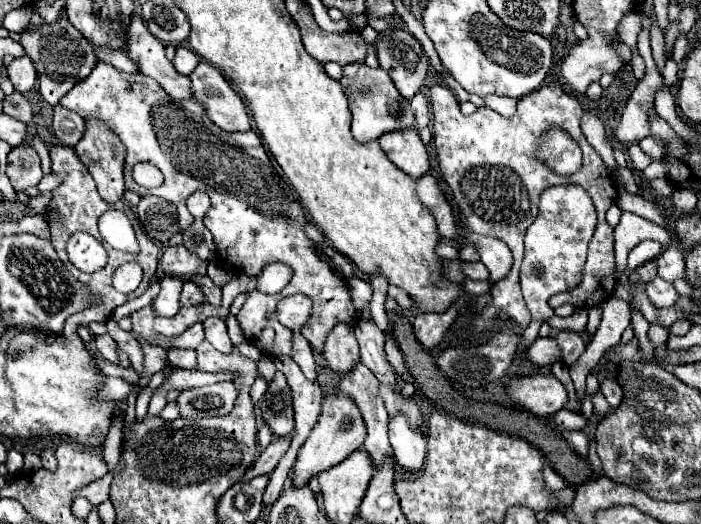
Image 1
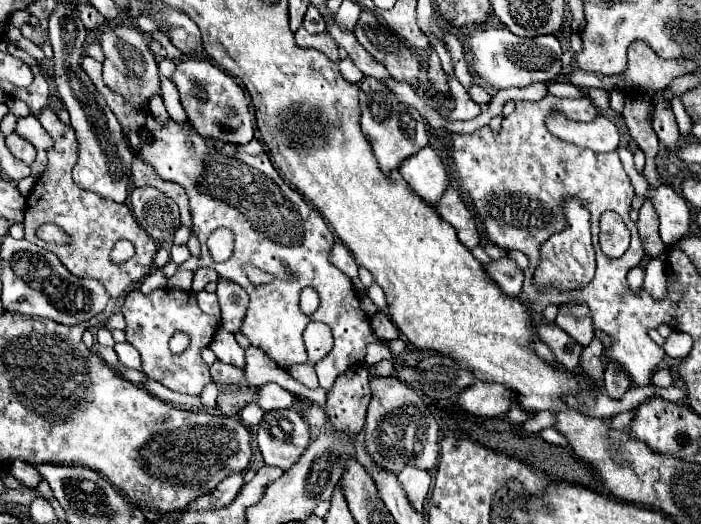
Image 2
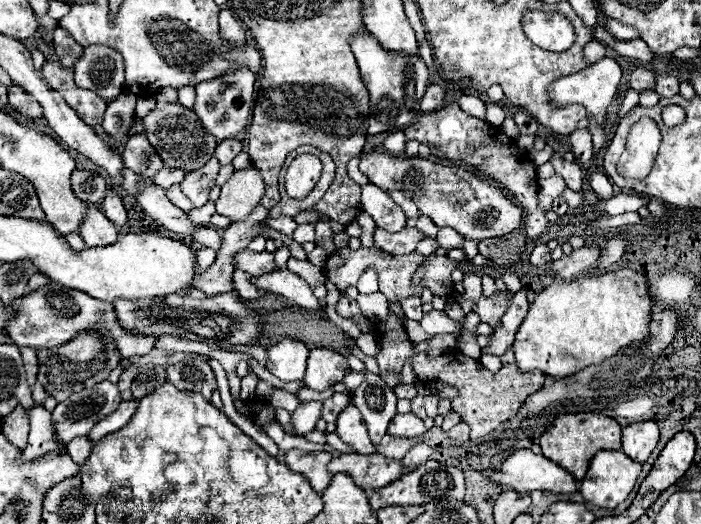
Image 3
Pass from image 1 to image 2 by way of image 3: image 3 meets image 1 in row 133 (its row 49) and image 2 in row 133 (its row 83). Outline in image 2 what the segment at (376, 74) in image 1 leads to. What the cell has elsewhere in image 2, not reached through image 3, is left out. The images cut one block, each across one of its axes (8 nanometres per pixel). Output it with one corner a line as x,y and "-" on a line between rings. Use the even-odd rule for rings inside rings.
364,78
360,82
360,110
362,110
362,130
368,138
372,152
382,168
384,174
390,174
390,170
400,168
400,162
412,154
416,154
420,148
428,146
428,128
424,118
418,114
416,108
406,106
398,102
392,90
382,80
376,78

